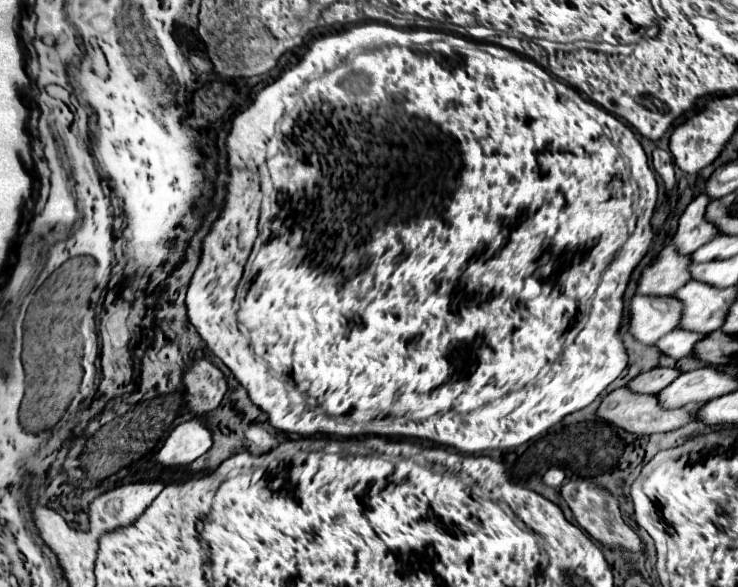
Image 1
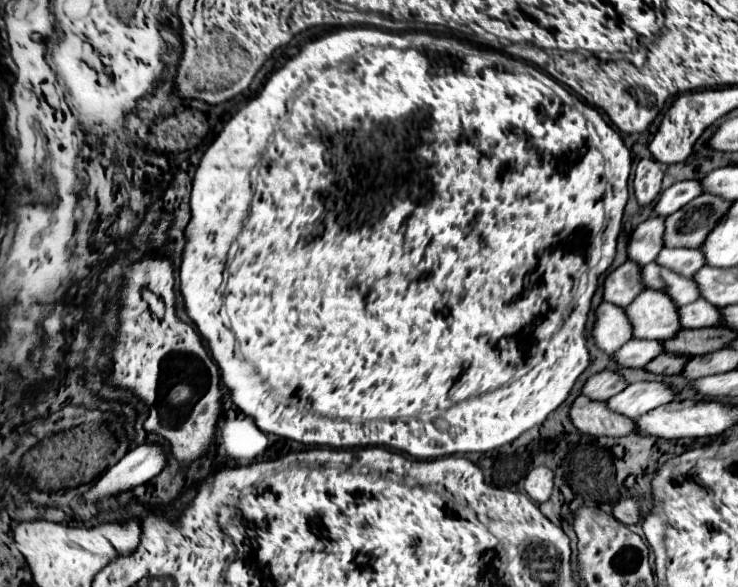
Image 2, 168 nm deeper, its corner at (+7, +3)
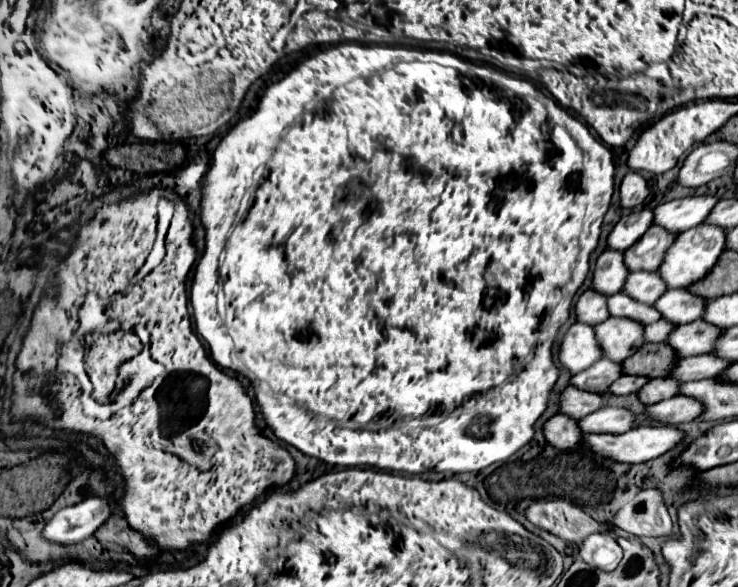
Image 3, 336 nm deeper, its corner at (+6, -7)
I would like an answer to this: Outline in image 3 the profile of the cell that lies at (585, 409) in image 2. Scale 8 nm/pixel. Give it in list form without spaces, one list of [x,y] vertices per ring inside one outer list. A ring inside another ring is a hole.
[[[556,414],[544,424],[544,436],[550,444],[562,450],[578,448],[584,442],[582,430],[578,428],[578,420],[564,414]]]

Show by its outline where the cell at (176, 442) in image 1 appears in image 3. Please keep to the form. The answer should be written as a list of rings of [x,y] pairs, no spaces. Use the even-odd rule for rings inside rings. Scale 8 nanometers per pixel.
[[[88,496],[82,502],[62,508],[44,528],[44,538],[58,544],[72,544],[92,536],[112,514],[108,496]]]

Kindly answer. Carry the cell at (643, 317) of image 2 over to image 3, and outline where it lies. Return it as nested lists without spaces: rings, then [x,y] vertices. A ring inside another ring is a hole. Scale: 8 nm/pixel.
[[[608,318],[596,326],[604,356],[624,362],[644,344],[644,324],[632,318]]]

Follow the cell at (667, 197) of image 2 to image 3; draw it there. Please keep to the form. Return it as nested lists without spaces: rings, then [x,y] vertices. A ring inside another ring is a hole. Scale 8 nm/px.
[[[644,206],[638,212],[630,212],[628,216],[622,216],[620,222],[614,226],[612,234],[608,236],[608,248],[622,250],[630,248],[630,244],[636,244],[642,238],[642,232],[646,232],[654,222],[654,208]]]

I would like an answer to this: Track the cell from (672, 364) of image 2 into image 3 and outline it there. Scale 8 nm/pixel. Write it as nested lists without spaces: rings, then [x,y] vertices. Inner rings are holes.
[[[626,374],[622,378],[618,378],[610,388],[608,388],[608,394],[632,394],[632,392],[638,392],[650,378],[644,378],[644,376],[632,376],[632,374]]]

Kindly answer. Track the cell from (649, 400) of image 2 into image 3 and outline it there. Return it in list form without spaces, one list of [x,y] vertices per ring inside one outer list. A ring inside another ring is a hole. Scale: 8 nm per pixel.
[[[604,406],[598,412],[584,416],[578,426],[582,432],[628,432],[634,428],[636,416],[628,408]]]

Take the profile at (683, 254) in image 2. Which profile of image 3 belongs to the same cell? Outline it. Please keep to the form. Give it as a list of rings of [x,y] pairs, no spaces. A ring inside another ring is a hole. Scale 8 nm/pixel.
[[[632,272],[630,280],[626,282],[626,288],[622,290],[636,300],[654,304],[664,292],[668,292],[668,284],[658,272]]]

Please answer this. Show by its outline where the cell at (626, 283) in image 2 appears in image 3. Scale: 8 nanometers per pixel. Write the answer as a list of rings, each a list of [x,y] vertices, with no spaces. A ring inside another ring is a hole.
[[[586,290],[578,298],[578,302],[574,306],[578,320],[586,322],[586,324],[600,324],[602,320],[608,320],[610,312],[608,312],[606,300],[608,300],[606,294],[594,292],[594,290]]]

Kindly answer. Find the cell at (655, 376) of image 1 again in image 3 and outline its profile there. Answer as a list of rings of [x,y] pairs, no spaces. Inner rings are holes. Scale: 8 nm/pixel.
[[[568,386],[562,392],[562,402],[560,402],[560,412],[568,414],[576,420],[596,412],[598,408],[602,408],[606,404],[606,398],[598,392],[590,392],[590,390],[580,390],[576,386]]]

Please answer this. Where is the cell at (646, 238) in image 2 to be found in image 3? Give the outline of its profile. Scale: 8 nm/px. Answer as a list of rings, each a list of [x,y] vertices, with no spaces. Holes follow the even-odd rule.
[[[606,250],[594,264],[594,290],[614,294],[620,292],[630,276],[624,262],[624,250]]]

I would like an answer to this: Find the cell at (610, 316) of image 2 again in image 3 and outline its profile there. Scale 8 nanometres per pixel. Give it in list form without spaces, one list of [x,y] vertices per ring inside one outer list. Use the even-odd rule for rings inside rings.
[[[582,322],[570,326],[562,340],[558,364],[576,374],[590,368],[600,358],[602,358],[602,346],[598,344],[594,326]]]

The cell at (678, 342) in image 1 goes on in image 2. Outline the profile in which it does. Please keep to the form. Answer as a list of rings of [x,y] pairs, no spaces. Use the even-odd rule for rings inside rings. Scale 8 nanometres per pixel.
[[[629,340],[613,354],[617,368],[641,368],[655,356],[663,354],[663,342],[657,340]]]

